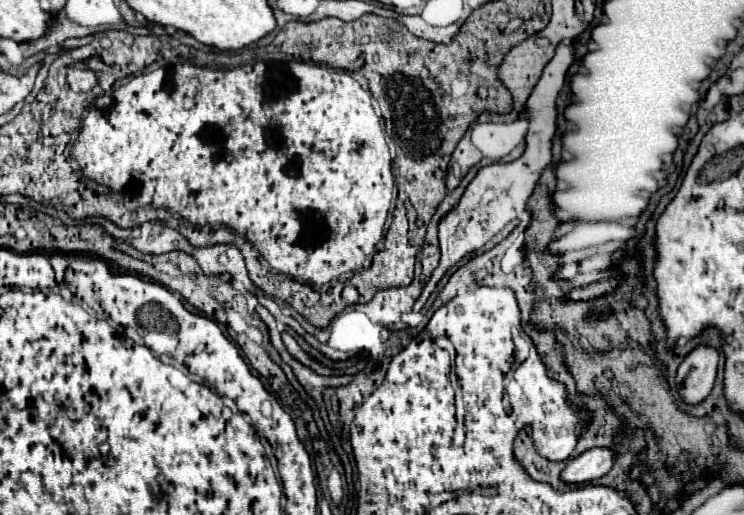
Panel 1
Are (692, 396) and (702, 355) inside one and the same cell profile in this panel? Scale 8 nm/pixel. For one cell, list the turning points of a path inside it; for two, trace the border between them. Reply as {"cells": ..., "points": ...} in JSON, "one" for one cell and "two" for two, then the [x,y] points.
{"cells":"one","points":[[699,373]]}

